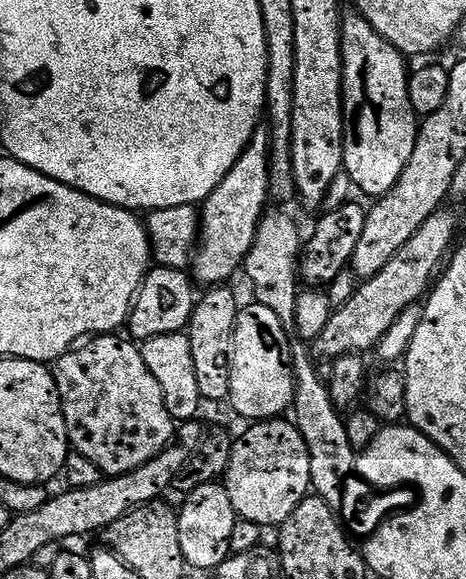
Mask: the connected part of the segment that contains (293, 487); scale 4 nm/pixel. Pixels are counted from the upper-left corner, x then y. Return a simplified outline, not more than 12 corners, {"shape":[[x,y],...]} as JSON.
{"shape":[[287,418],[232,444],[237,516],[279,528],[309,498],[310,453]]}

